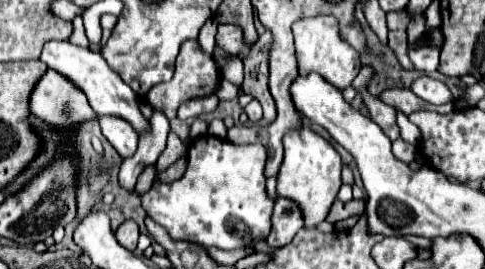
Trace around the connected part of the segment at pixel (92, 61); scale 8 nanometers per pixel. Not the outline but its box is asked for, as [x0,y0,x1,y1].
[41,41,149,133]

